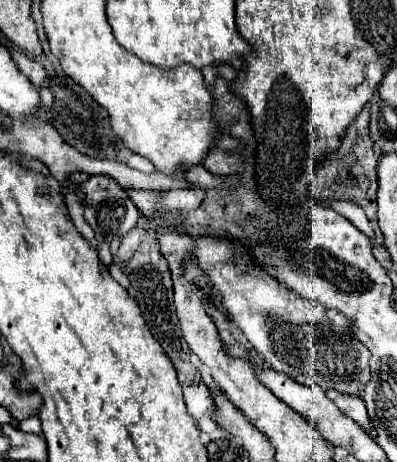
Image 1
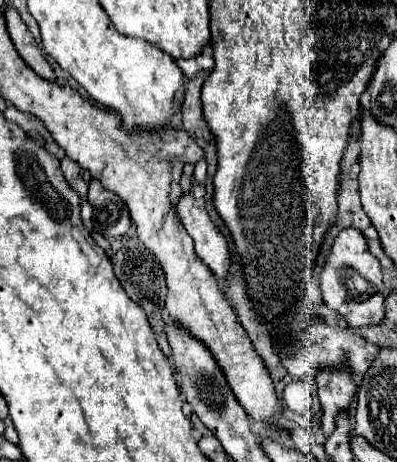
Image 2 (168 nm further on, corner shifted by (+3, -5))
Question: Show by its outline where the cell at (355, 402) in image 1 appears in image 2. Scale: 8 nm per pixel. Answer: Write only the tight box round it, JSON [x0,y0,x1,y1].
[318,369,356,437]

